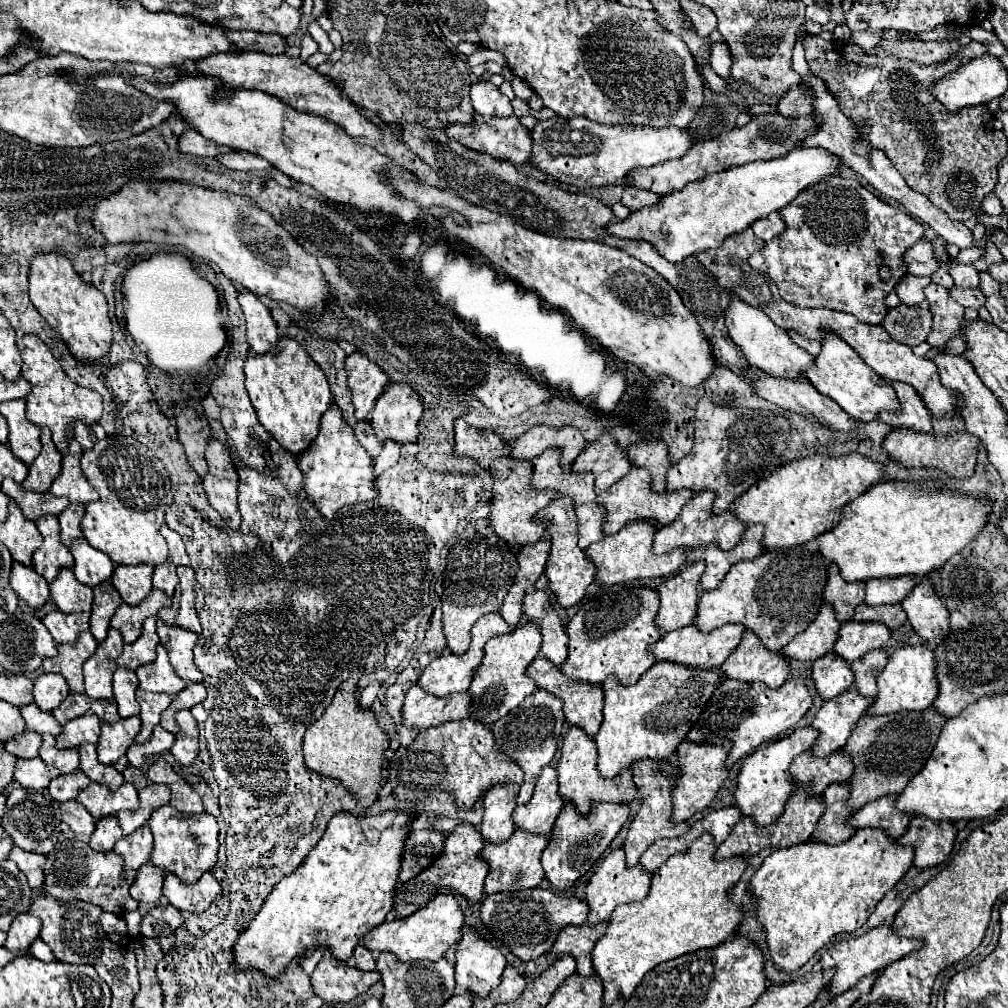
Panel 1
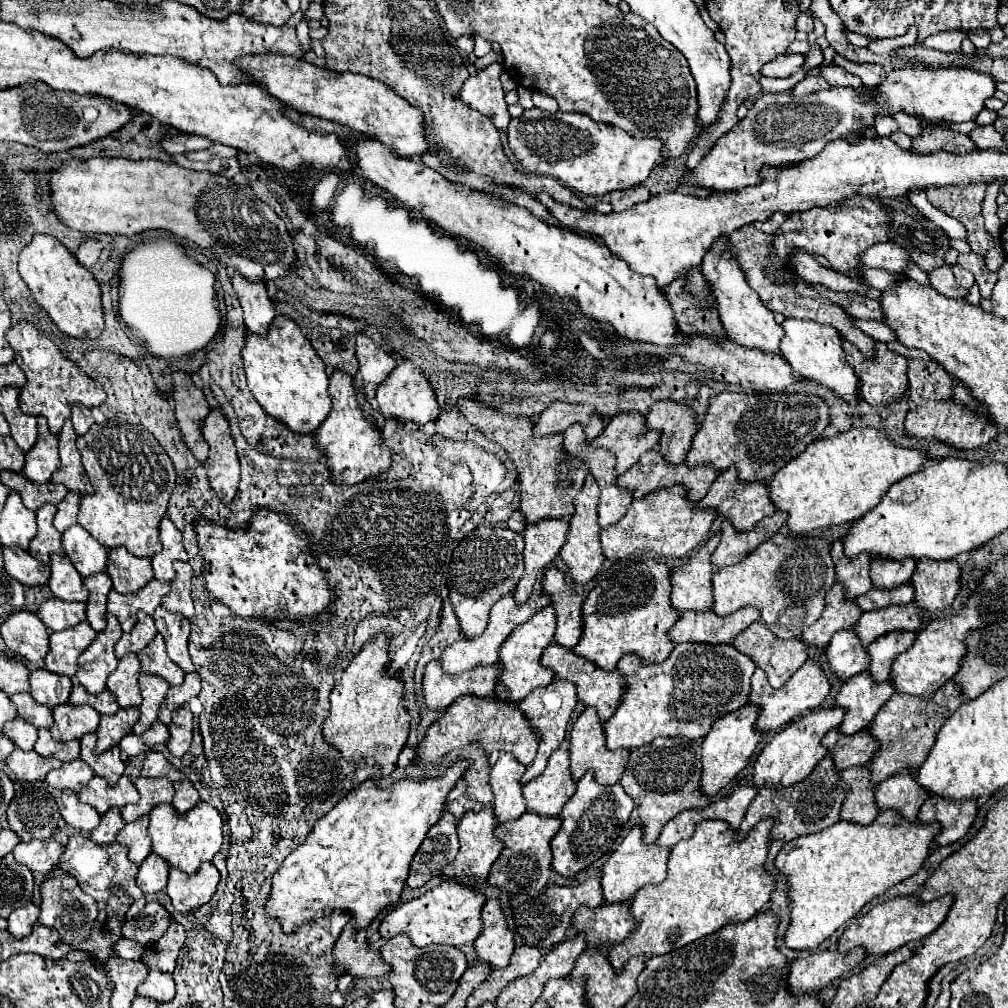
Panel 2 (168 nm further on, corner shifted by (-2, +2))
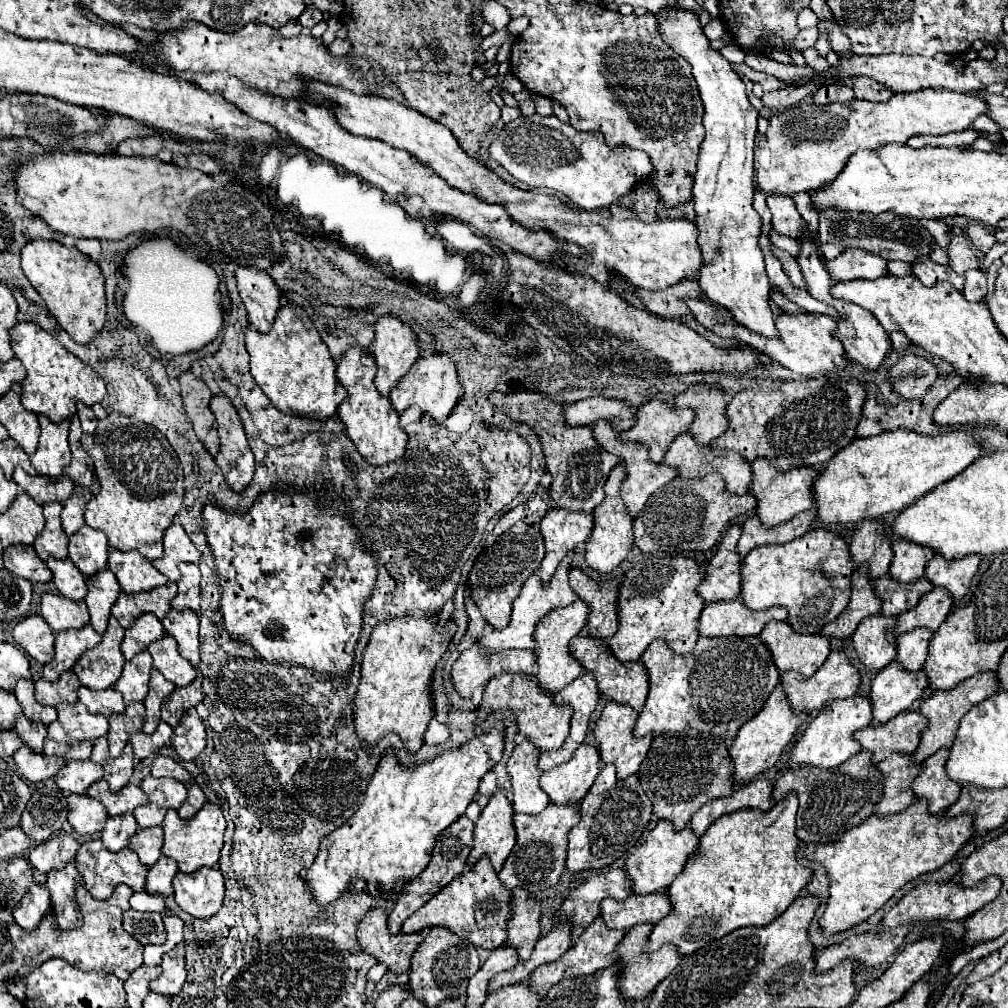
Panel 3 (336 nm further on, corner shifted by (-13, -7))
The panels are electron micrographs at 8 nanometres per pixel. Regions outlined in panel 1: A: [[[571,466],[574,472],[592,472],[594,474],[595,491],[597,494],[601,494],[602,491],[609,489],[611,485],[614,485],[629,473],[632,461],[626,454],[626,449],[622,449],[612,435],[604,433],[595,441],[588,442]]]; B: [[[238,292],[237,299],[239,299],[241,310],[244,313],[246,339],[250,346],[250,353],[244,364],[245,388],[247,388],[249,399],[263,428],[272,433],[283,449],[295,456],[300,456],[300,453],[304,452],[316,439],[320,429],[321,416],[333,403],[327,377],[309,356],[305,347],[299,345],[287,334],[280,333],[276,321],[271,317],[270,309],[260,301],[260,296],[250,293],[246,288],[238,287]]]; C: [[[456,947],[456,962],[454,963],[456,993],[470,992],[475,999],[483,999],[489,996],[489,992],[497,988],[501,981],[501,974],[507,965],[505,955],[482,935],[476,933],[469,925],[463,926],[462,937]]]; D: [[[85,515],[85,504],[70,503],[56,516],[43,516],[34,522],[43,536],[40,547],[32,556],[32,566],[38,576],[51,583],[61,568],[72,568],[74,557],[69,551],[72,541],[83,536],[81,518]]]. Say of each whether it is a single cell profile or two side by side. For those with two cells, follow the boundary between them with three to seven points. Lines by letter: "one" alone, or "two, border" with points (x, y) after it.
A: one
B: two, border (280, 333), (276, 344), (268, 351), (263, 354), (250, 352)
C: one
D: two, border (56, 516), (60, 541), (67, 547)

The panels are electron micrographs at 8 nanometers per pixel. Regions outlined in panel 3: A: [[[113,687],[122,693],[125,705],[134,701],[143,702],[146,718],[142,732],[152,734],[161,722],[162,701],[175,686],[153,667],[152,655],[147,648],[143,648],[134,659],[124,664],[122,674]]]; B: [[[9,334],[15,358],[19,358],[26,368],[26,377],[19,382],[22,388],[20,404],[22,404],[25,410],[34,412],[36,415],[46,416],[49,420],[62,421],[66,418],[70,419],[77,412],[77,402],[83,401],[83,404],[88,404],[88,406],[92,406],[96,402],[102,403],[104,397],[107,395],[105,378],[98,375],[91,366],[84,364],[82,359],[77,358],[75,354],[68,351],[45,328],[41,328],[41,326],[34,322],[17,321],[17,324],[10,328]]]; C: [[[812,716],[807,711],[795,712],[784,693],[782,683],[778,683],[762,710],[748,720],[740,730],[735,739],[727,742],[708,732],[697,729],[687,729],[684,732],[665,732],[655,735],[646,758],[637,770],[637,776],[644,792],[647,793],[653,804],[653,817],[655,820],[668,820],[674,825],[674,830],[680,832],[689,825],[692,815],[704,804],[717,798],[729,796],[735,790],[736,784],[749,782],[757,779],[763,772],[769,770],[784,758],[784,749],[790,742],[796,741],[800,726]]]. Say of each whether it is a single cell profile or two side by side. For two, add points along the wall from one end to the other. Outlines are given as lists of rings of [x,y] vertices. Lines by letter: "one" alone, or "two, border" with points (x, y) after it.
A: two, border (153, 667), (149, 673), (147, 691), (143, 701)
B: one
C: two, border (730, 742), (728, 751), (734, 767), (732, 779), (736, 783)

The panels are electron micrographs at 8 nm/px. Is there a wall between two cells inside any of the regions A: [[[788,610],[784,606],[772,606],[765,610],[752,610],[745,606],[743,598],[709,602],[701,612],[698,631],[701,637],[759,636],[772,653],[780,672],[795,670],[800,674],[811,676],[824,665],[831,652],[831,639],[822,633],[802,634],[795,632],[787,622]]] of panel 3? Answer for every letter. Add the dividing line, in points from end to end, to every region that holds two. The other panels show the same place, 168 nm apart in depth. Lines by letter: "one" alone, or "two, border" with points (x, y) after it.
A: two, border (786, 621), (770, 621), (761, 630), (759, 635)

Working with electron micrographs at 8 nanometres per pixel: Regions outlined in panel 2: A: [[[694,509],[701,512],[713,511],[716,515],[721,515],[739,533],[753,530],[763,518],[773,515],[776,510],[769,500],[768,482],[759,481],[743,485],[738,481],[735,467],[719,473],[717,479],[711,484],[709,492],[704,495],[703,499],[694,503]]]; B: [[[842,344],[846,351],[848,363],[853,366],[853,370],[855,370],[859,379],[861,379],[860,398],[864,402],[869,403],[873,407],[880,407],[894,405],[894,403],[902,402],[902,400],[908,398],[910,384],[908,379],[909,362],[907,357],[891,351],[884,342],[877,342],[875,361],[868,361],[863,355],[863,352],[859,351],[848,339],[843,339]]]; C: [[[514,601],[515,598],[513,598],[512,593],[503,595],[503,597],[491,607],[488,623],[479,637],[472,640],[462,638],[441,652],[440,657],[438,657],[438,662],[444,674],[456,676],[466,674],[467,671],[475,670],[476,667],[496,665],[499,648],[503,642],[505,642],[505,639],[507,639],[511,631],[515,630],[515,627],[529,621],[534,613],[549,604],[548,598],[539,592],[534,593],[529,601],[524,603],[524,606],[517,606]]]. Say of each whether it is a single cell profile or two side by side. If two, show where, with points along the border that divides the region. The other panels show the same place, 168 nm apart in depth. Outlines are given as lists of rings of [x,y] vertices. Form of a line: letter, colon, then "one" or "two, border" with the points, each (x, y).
A: one
B: one
C: one

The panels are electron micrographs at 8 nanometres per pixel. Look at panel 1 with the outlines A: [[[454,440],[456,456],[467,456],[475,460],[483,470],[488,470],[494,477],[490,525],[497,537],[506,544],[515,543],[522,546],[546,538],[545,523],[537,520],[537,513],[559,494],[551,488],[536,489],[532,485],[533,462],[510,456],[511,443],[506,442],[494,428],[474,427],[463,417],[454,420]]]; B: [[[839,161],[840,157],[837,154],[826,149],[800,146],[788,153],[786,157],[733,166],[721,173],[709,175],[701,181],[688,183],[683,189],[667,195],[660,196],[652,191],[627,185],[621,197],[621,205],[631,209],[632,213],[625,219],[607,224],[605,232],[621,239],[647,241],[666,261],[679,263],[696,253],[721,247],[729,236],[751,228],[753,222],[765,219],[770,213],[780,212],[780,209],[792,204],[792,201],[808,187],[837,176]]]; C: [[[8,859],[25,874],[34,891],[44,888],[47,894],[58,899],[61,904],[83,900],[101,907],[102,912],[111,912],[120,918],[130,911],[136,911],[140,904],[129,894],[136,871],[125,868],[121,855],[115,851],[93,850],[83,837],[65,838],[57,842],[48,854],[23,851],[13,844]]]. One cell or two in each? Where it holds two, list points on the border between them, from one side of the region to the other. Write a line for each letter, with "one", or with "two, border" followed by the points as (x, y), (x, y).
A: one
B: two, border (660, 196), (653, 204), (646, 205), (632, 212)
C: two, border (47, 854), (43, 868), (42, 887)

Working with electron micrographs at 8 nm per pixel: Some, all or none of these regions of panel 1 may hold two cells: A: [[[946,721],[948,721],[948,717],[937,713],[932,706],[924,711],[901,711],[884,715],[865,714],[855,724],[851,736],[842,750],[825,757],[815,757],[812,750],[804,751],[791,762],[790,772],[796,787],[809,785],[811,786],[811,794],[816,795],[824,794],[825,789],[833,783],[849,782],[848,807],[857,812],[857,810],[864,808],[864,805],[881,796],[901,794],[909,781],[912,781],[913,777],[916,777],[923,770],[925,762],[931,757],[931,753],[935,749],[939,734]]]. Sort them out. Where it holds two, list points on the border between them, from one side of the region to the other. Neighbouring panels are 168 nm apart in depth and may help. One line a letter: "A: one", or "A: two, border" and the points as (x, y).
A: two, border (841, 750), (844, 750), (850, 756), (853, 764), (853, 772), (849, 782)

